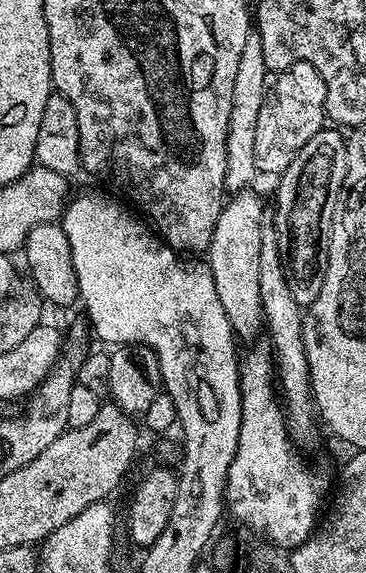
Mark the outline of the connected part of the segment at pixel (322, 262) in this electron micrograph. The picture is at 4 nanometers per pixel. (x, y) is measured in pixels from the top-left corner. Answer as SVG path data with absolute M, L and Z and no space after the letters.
M322 129L299 149L295 161L276 180L277 204L271 207L271 214L279 237L279 257L287 286L303 309L308 309L315 297L319 297L319 289L323 289L327 277L329 234L333 232L333 216L347 173L346 142L336 129Z

